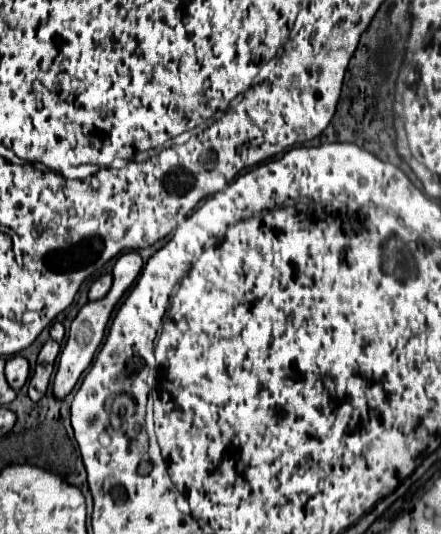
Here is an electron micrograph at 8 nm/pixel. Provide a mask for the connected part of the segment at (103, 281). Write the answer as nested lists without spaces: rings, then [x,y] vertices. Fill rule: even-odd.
[[[109,273],[101,275],[101,277],[91,285],[91,289],[89,289],[89,299],[91,299],[91,301],[101,299],[101,297],[111,289],[111,283],[113,283],[113,279],[111,279]]]

